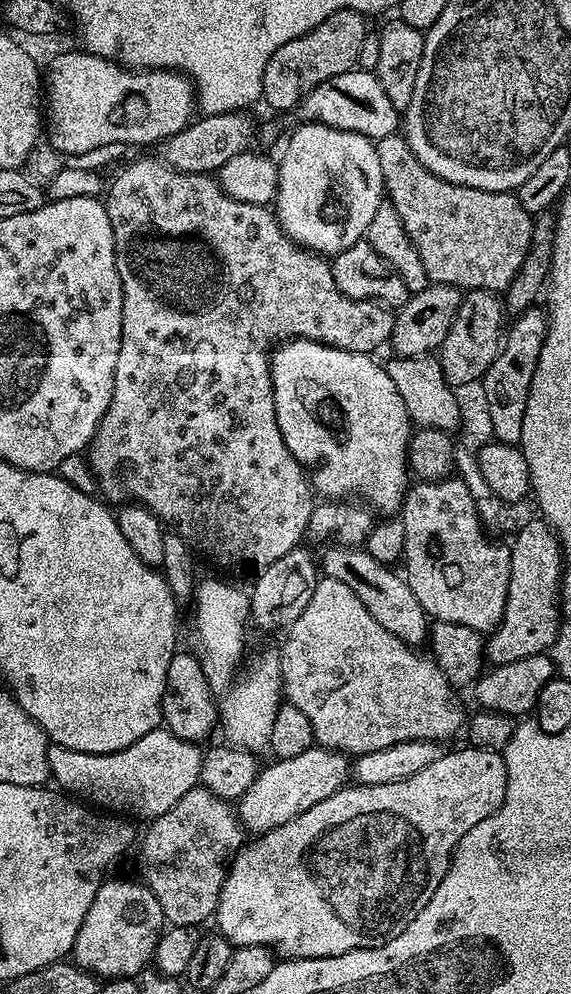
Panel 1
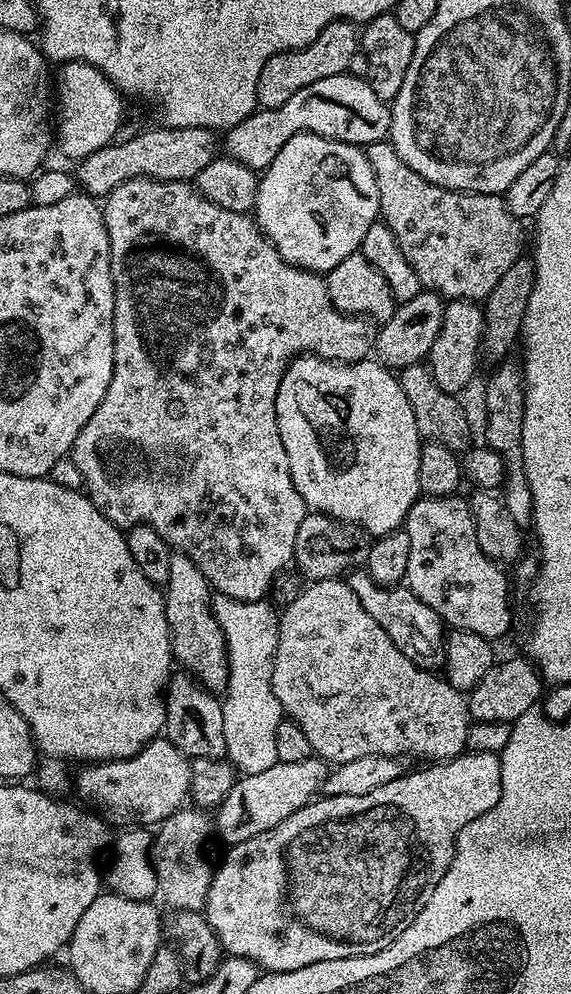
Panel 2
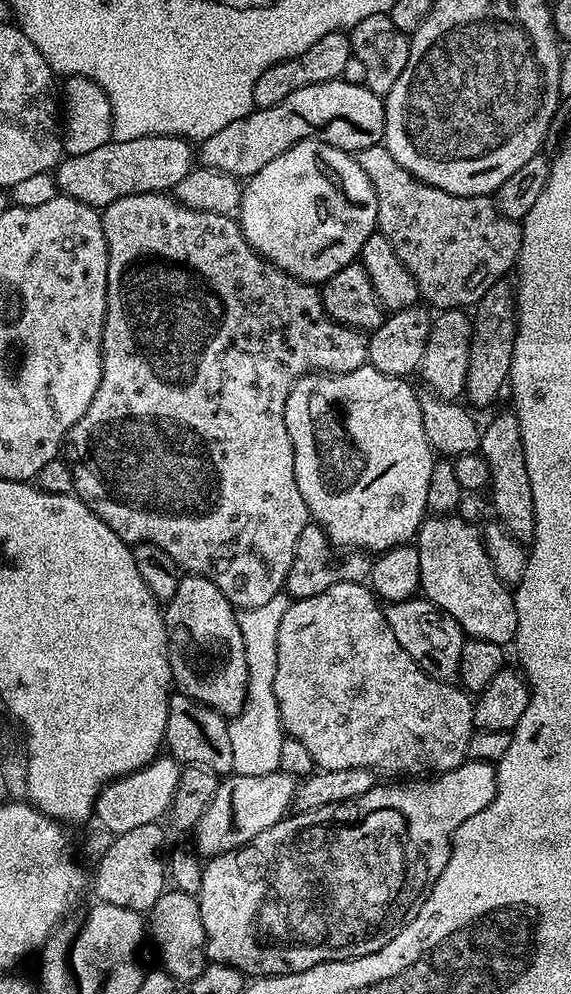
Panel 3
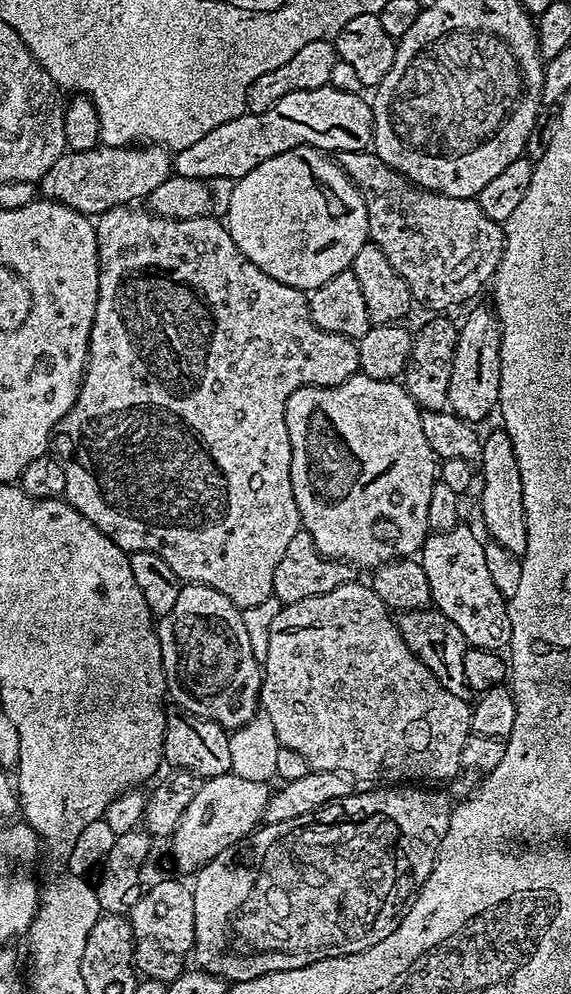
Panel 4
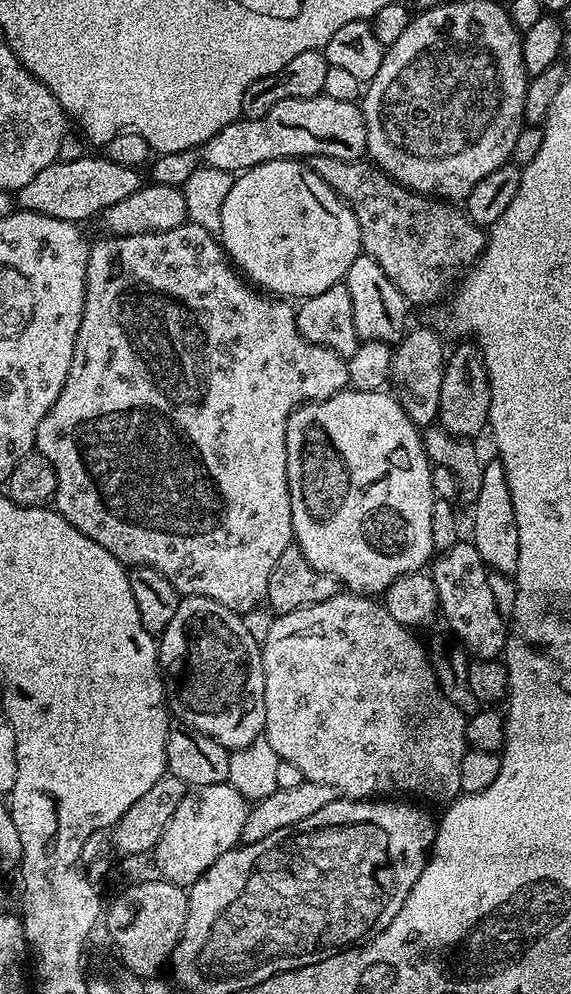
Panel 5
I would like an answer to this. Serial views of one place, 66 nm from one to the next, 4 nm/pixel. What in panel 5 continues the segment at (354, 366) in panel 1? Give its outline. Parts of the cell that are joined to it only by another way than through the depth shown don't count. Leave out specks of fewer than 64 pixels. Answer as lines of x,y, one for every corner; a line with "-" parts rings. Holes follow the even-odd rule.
345,390
294,409
286,426
286,466
294,542
314,570
335,576
347,591
379,597
399,576
419,572
433,559
434,465
424,449
421,429
388,390

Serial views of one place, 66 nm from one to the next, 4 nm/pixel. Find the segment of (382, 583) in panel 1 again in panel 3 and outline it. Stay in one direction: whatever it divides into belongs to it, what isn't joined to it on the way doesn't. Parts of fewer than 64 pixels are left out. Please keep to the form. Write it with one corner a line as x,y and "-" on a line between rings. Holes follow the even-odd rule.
423,598
394,600
383,605
386,626
390,626
398,646
418,662
418,666
435,680
456,682
460,679
460,658
466,634
460,629
460,623
450,614
446,614
436,604

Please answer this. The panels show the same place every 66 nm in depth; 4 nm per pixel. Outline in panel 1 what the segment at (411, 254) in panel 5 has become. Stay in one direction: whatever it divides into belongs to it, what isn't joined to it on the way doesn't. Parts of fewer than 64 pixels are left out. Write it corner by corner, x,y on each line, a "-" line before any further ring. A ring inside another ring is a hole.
402,134
377,140
375,145
378,166
382,166
387,203
392,204
394,210
398,210
402,226
406,226
406,234
410,234
410,242
414,242
414,250
418,250
418,258
422,258
422,266
426,266
429,281
461,290
477,288
503,293
518,274
519,267
530,250
533,213
525,210
520,199
512,192
478,190
438,178
438,174
426,170
426,166
418,162
414,150
410,150
408,139

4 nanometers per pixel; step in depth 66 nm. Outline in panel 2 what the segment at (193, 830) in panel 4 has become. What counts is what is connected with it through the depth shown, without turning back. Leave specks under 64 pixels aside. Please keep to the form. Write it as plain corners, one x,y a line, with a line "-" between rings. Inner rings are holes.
313,758
306,762
278,762
270,766
270,770
262,770
262,774
241,775
230,794
226,794
220,807
215,809
215,833
225,840
225,845
231,846
278,826
278,822
290,818
290,814
317,799
329,771
325,761

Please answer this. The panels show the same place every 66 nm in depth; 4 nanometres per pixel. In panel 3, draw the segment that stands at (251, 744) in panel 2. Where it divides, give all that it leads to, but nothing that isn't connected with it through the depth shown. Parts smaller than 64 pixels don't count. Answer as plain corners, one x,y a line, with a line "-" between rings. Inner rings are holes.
281,591
274,594
270,602
243,609
238,616
248,667
248,693
244,708
237,716
231,717
228,725
230,746
234,749
232,772
237,776
257,776
280,771
278,757
286,733
280,722
278,702
274,698
274,674
278,658
278,626
282,626
282,618
289,603
289,597

